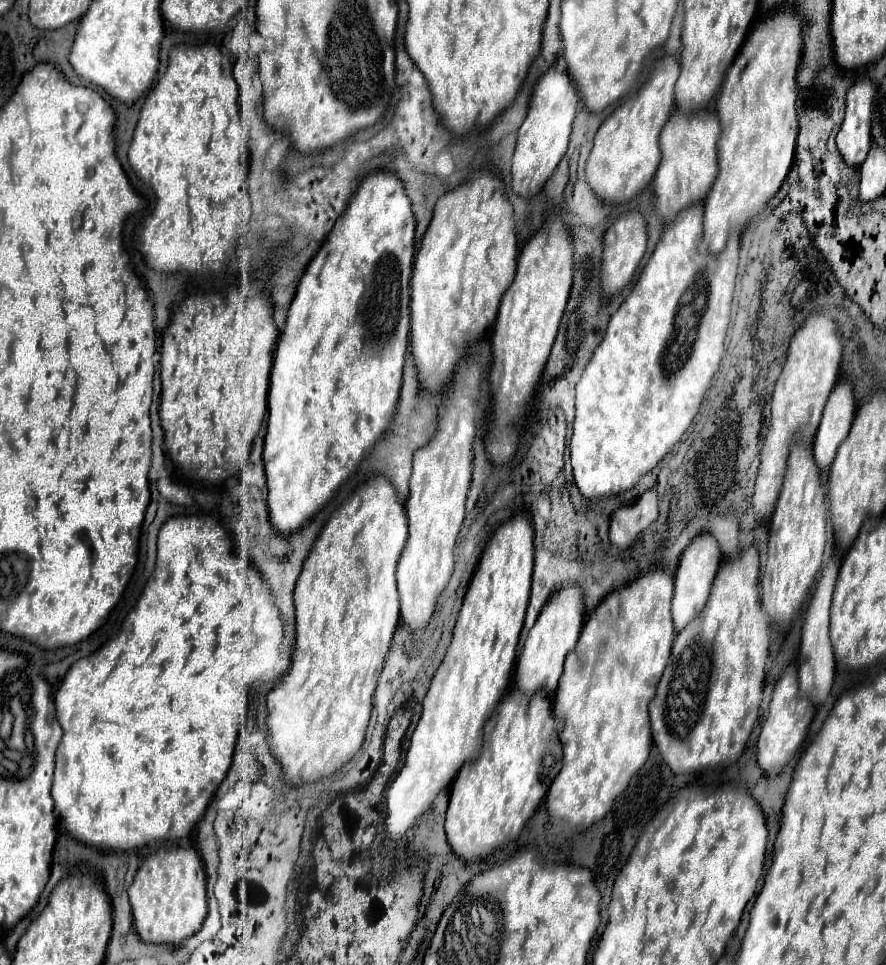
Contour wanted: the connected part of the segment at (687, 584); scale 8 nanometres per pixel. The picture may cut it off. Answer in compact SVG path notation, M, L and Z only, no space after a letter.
M698 534L692 540L692 544L682 552L682 558L676 570L676 590L674 590L674 600L672 600L672 618L674 618L676 632L680 632L686 624L690 624L702 612L710 596L710 586L714 582L720 562L722 562L720 548L712 534Z

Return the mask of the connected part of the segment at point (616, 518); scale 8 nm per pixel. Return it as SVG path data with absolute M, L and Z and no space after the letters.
M656 488L644 492L638 502L622 506L610 520L610 542L618 548L628 548L640 532L644 532L658 518Z

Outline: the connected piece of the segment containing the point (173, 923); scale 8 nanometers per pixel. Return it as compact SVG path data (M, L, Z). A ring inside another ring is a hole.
M160 848L150 852L138 868L128 890L134 928L142 942L166 944L180 948L184 940L194 936L206 914L206 872L194 848Z

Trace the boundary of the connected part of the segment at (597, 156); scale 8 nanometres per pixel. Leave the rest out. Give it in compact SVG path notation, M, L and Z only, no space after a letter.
M662 58L654 66L648 82L638 90L638 94L630 96L602 122L594 138L594 148L586 162L586 180L600 200L624 204L640 194L654 178L656 166L660 164L658 136L674 106L674 84L678 80L678 74L678 58Z

